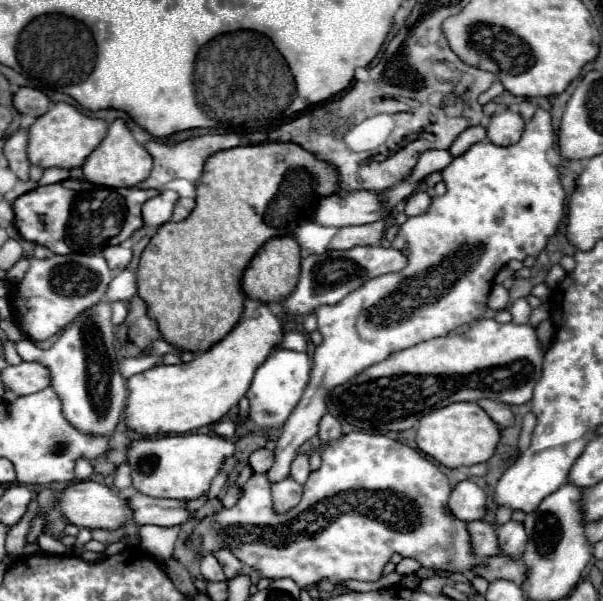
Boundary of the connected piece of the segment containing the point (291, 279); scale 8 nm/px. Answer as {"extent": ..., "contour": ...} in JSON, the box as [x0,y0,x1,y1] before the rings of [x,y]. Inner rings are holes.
{"extent":[242,236,300,304],"contour":[[[290,236],[272,238],[270,242],[266,242],[256,252],[252,262],[244,270],[244,274],[242,274],[242,292],[248,298],[264,302],[264,304],[282,302],[294,292],[298,276],[300,276],[300,246],[296,244],[296,240],[290,238]]]}

